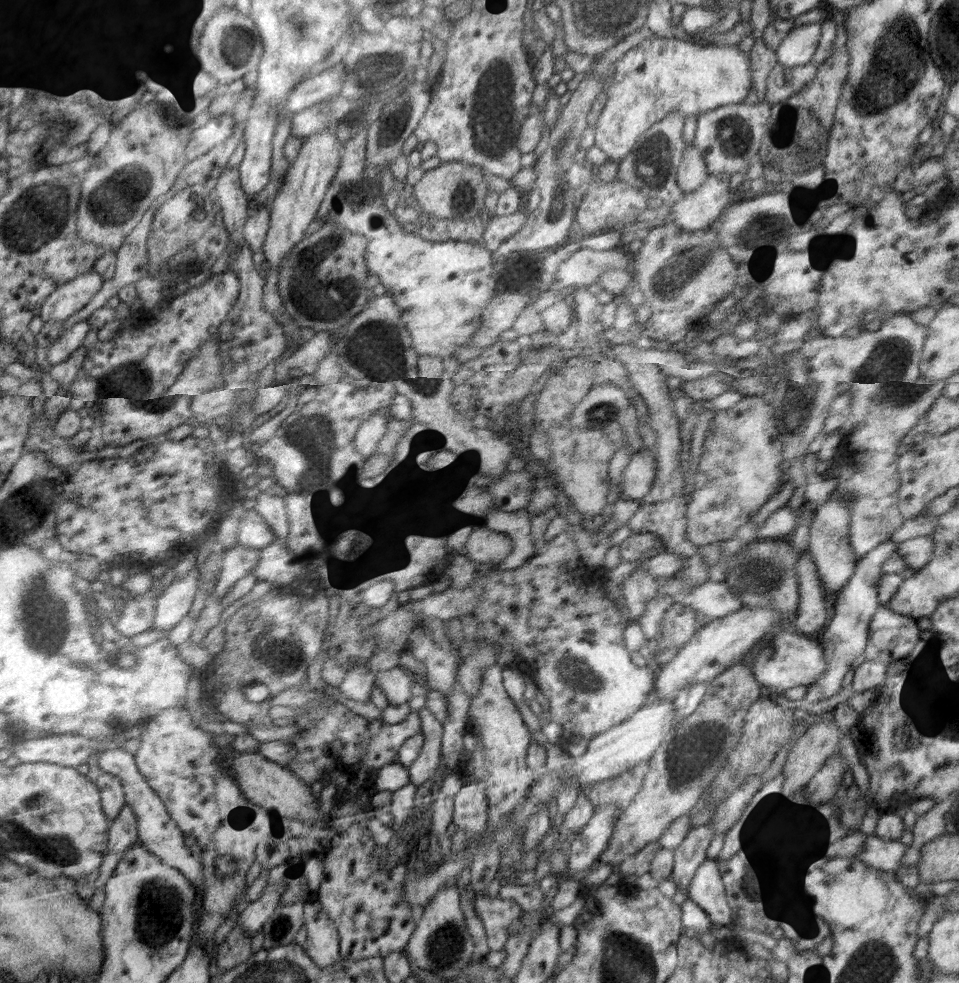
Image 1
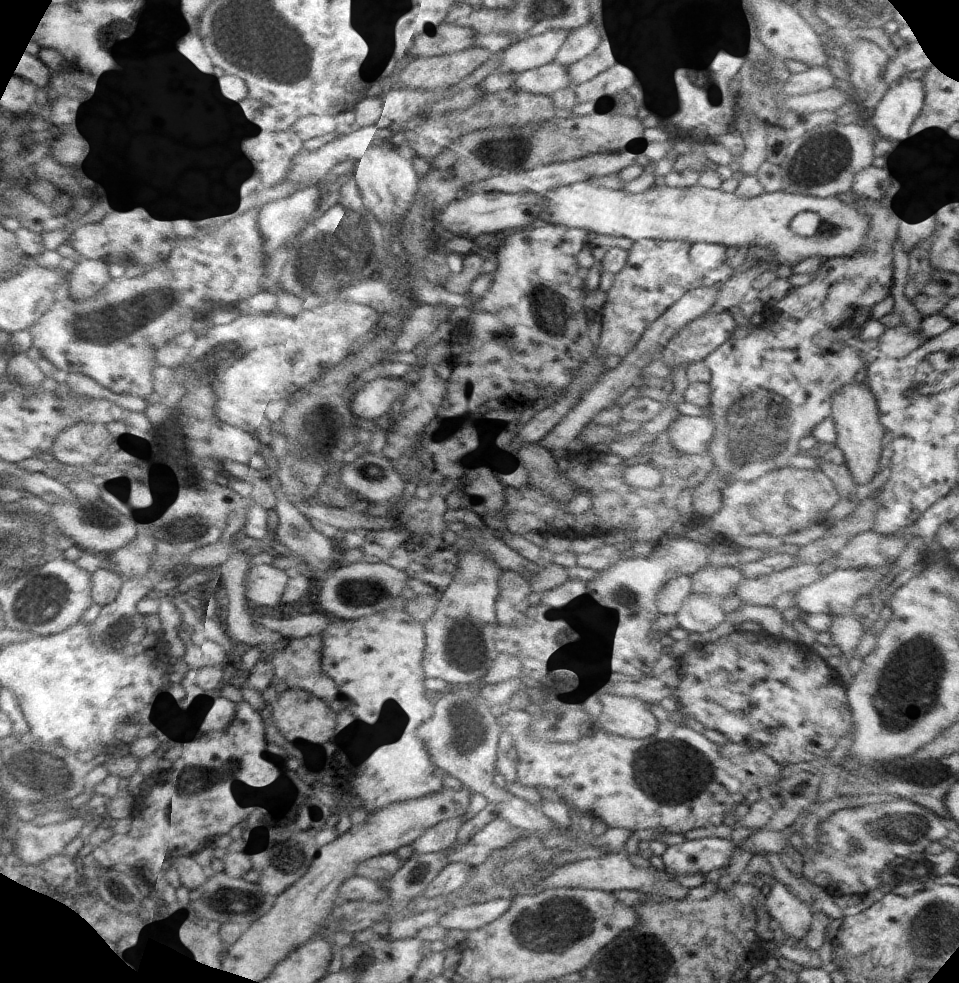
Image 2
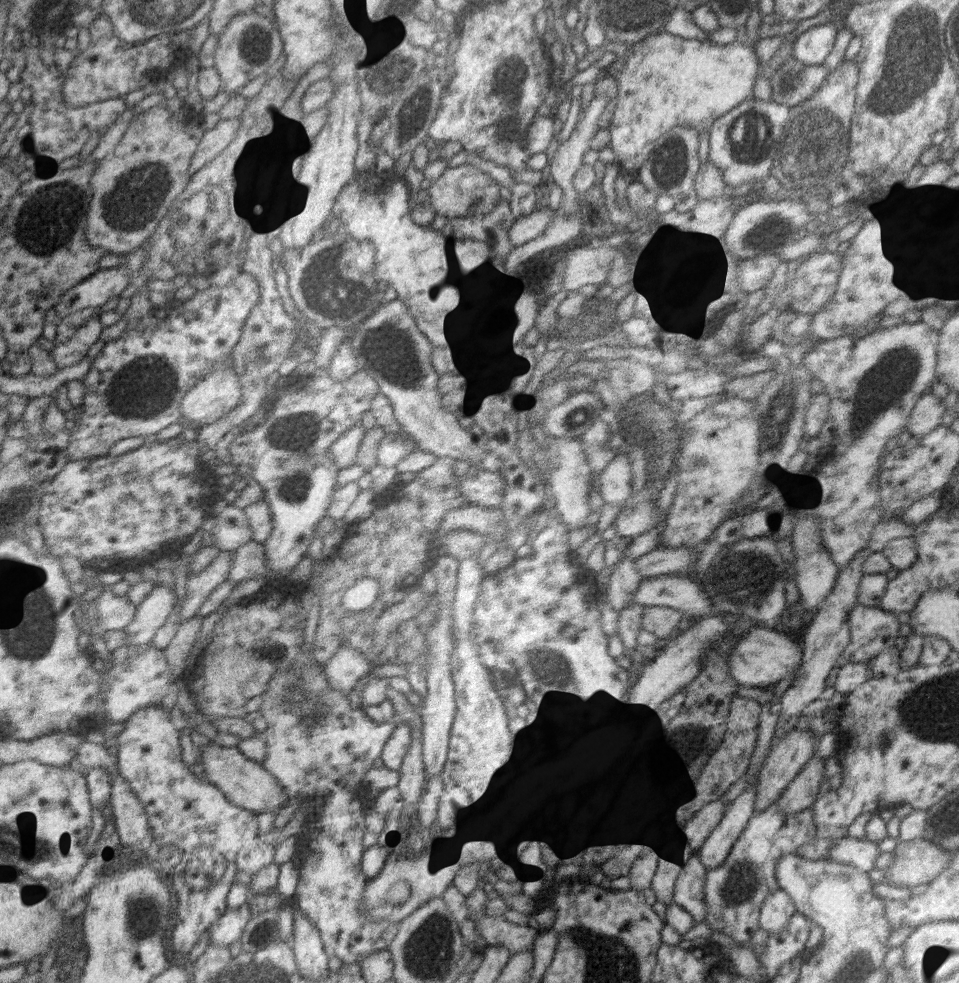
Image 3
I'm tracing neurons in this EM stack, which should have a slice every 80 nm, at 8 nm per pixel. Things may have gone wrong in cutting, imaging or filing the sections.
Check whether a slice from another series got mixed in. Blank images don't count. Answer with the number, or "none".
none

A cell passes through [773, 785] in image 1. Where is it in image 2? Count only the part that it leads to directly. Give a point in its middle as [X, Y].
[536, 49]

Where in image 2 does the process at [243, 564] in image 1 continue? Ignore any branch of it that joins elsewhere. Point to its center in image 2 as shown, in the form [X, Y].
[764, 590]

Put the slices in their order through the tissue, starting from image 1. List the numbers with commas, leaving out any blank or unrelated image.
1, 3, 2

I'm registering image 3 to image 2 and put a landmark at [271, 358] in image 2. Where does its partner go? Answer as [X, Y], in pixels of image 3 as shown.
[731, 472]

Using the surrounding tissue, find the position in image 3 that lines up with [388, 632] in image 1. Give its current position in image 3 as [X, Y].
[372, 632]

